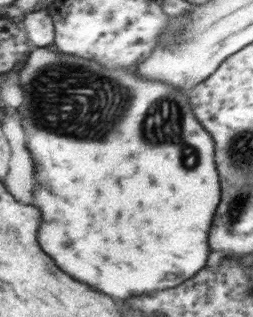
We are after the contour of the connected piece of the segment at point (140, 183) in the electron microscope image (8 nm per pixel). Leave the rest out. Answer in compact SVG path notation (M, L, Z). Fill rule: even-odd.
M39 47L30 52L23 69L20 70L20 86L24 91L25 105L21 105L18 109L22 118L22 127L29 133L26 148L36 161L35 181L39 189L39 191L34 189L32 205L43 211L43 231L39 227L37 240L42 251L53 258L57 267L71 275L73 279L93 285L93 289L117 301L133 297L133 295L145 295L151 291L163 291L169 287L177 287L183 281L192 279L195 273L198 274L201 269L205 268L211 253L209 251L209 230L213 224L213 215L216 214L215 209L218 208L219 201L221 201L221 195L219 195L221 187L219 187L219 173L217 173L215 159L213 159L213 139L191 111L187 90L183 93L176 87L156 79L143 81L143 79L137 79L135 75L129 75L125 69L119 69L119 71L105 69L87 59L57 53L47 47ZM53 67L55 67L55 105L53 105L53 79L51 79Z

